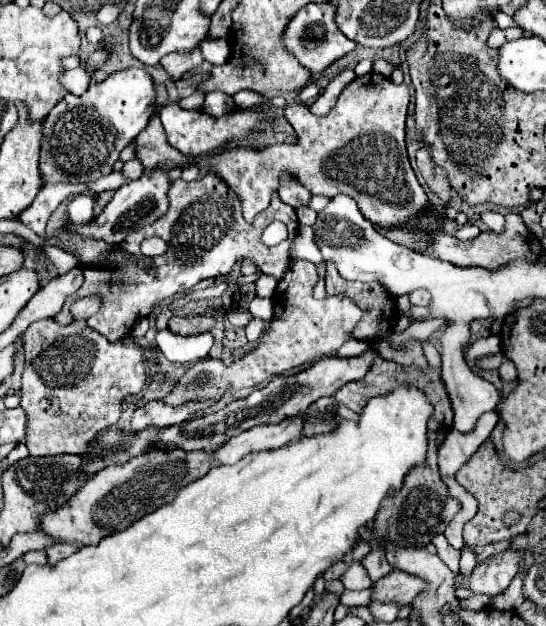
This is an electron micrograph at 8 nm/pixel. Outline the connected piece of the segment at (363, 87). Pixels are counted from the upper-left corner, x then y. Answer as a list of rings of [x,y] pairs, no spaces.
[[[369,73],[369,75],[357,77],[353,83],[349,83],[341,91],[337,105],[323,117],[313,115],[305,103],[289,103],[285,107],[285,117],[298,136],[297,143],[293,143],[293,145],[273,145],[273,147],[265,147],[265,149],[235,147],[235,149],[227,149],[219,155],[213,155],[209,159],[193,159],[193,157],[181,155],[177,149],[173,149],[167,143],[165,131],[163,131],[163,125],[161,125],[157,113],[151,117],[145,131],[141,131],[139,137],[135,137],[133,143],[135,143],[137,159],[143,163],[143,167],[147,171],[165,167],[167,163],[169,165],[177,163],[183,167],[187,167],[189,163],[197,163],[199,169],[215,167],[215,171],[221,175],[221,179],[243,201],[243,217],[249,223],[255,219],[257,213],[261,213],[269,207],[271,191],[275,191],[279,187],[279,175],[283,171],[287,171],[295,179],[299,179],[313,195],[335,197],[339,193],[345,193],[357,201],[363,215],[377,227],[397,227],[399,223],[407,223],[407,219],[415,219],[415,215],[419,215],[419,211],[423,211],[423,207],[427,207],[427,201],[429,201],[427,193],[423,191],[423,187],[419,185],[419,181],[411,169],[411,163],[407,157],[407,147],[405,147],[405,119],[407,119],[409,97],[411,97],[409,87],[405,83],[395,85],[379,73]]]

